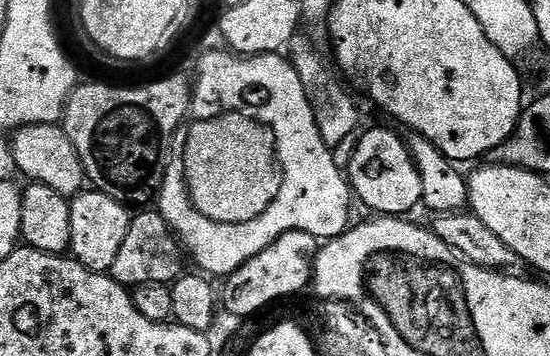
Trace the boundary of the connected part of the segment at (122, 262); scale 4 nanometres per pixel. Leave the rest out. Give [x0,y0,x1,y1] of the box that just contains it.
[108,211,187,287]

